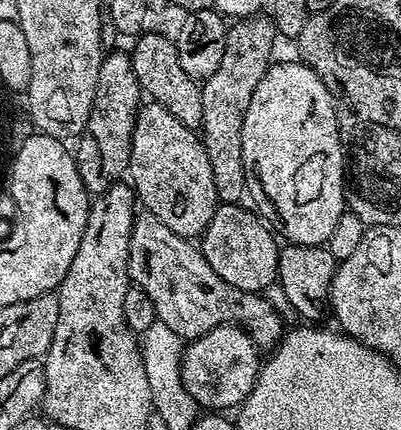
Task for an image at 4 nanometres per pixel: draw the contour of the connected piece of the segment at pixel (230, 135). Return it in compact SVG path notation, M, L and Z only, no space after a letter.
M261 16L235 20L226 31L224 55L220 59L220 67L216 67L213 75L205 78L200 85L202 91L200 137L204 142L206 153L210 156L210 166L214 169L214 185L218 189L218 196L226 203L238 203L243 200L241 197L244 197L244 178L236 164L236 130L244 112L244 99L249 98L256 83L266 73L268 62L271 60L270 33L272 37L269 20Z

